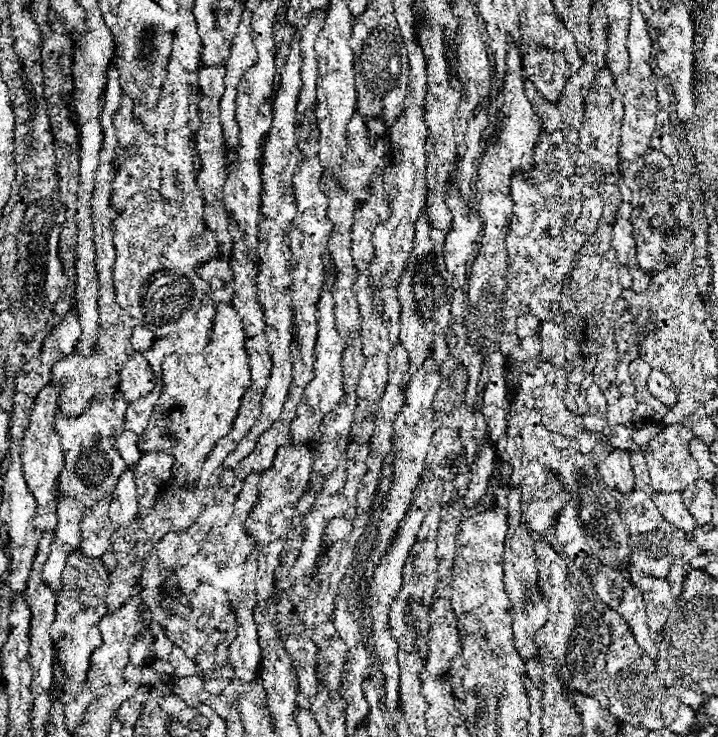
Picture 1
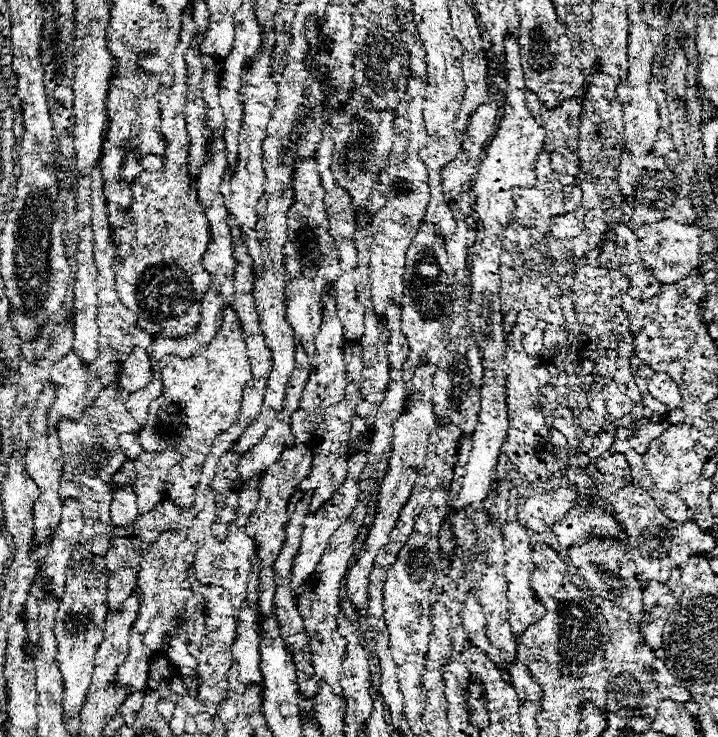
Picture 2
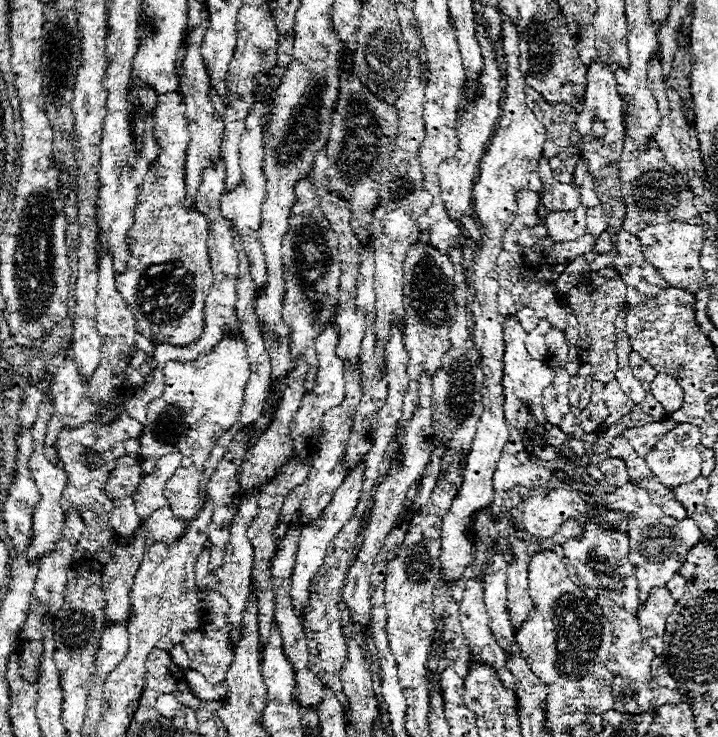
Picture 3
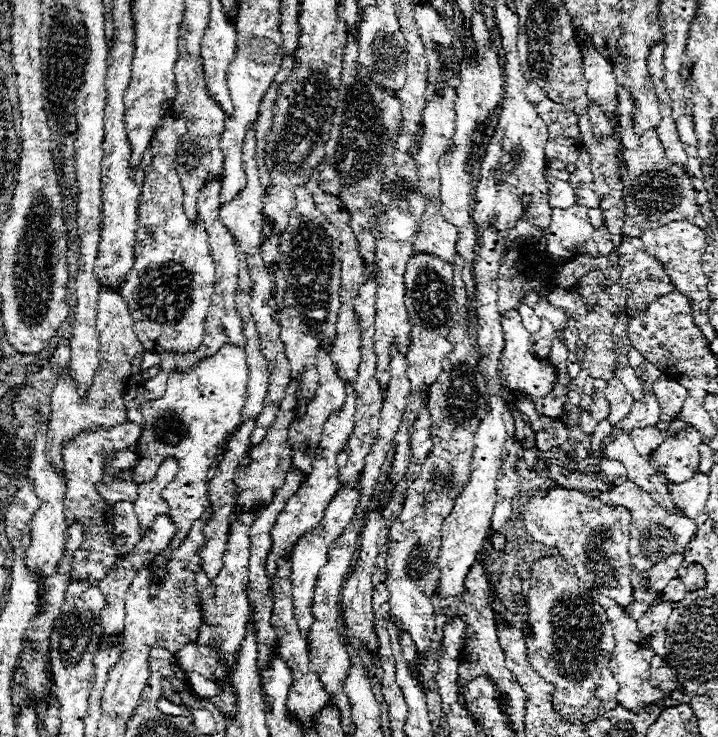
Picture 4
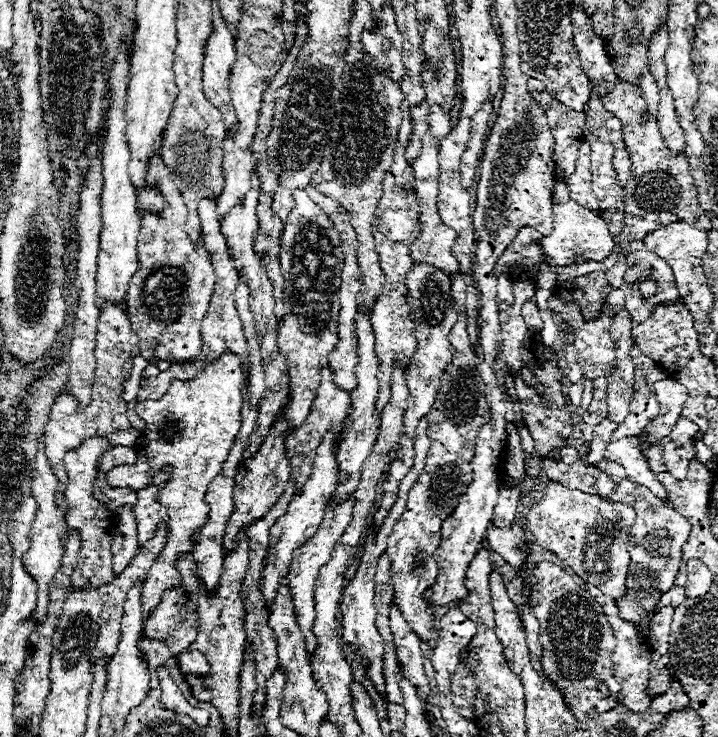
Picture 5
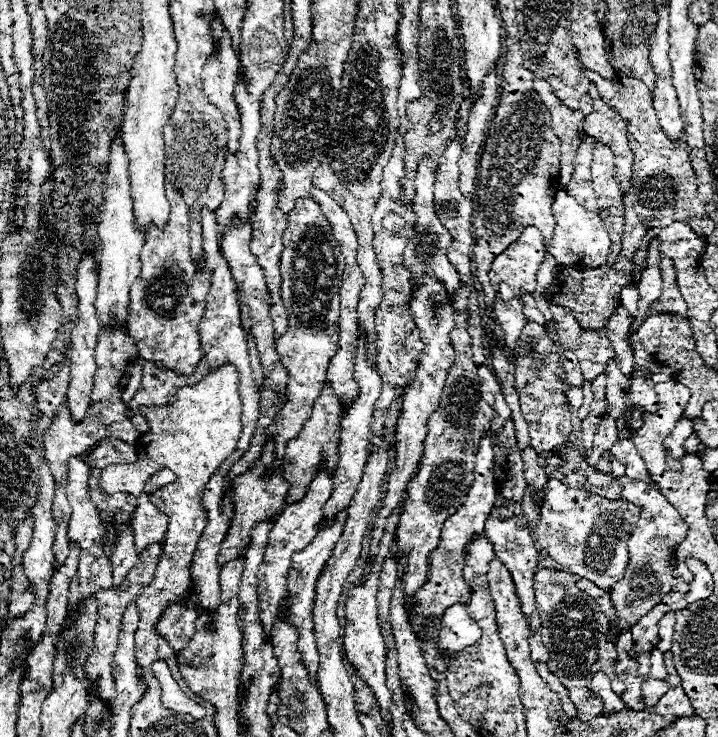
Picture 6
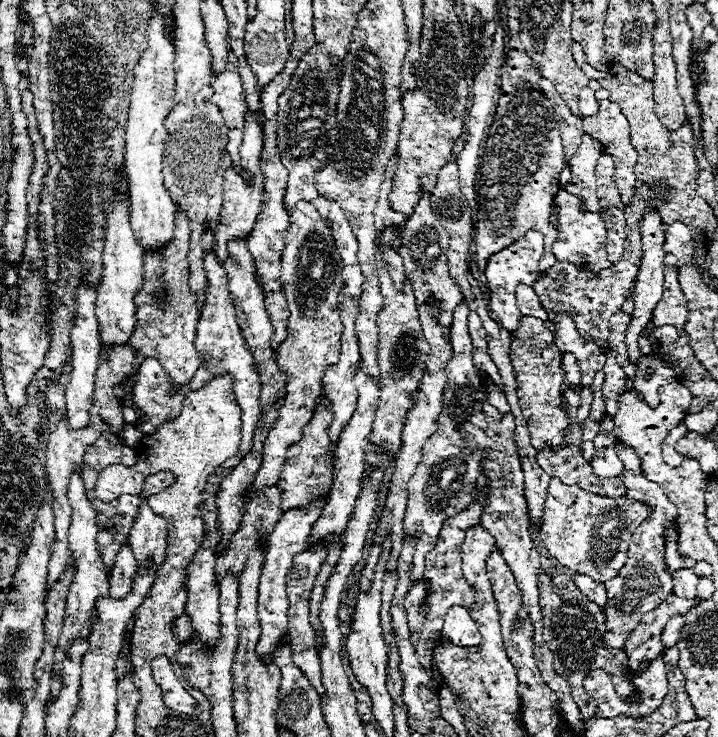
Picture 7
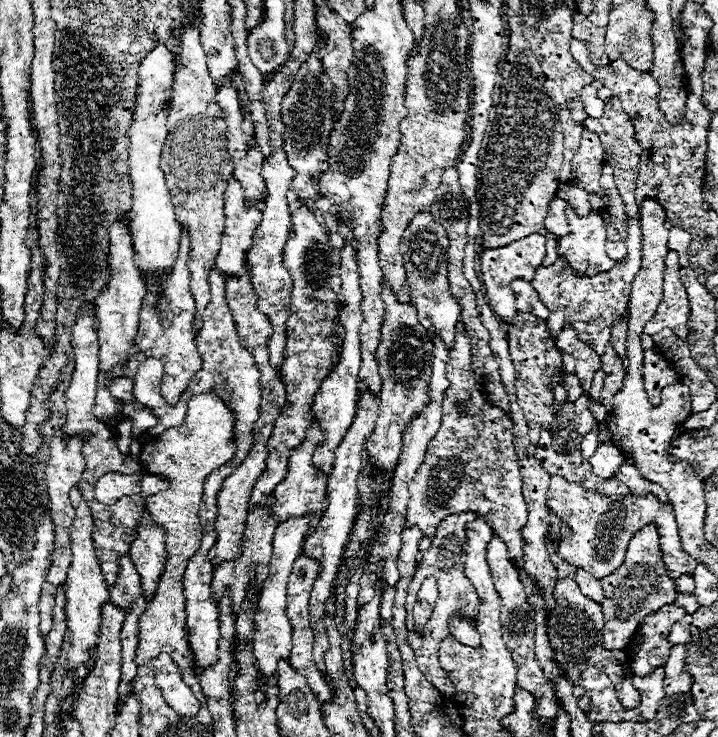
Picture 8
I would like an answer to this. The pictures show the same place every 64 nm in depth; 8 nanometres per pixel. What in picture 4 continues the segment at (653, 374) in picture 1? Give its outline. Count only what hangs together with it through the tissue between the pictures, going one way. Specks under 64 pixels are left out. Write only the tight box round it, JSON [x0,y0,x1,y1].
[652,376,688,430]

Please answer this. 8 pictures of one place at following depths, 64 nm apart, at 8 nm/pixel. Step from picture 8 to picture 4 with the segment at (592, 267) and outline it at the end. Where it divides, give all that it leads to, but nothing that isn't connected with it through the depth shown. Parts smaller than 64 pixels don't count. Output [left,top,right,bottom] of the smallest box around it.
[546,206,614,260]

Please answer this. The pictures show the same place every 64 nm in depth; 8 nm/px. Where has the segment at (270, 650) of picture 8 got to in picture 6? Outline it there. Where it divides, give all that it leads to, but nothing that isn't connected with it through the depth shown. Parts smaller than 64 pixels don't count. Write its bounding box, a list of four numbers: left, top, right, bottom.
[258,464,332,634]

